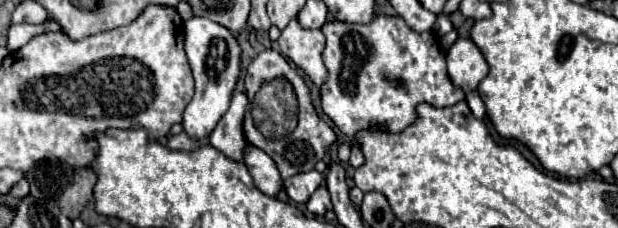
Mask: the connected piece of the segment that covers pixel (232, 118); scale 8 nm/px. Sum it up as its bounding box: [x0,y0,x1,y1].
[209,93,247,161]

